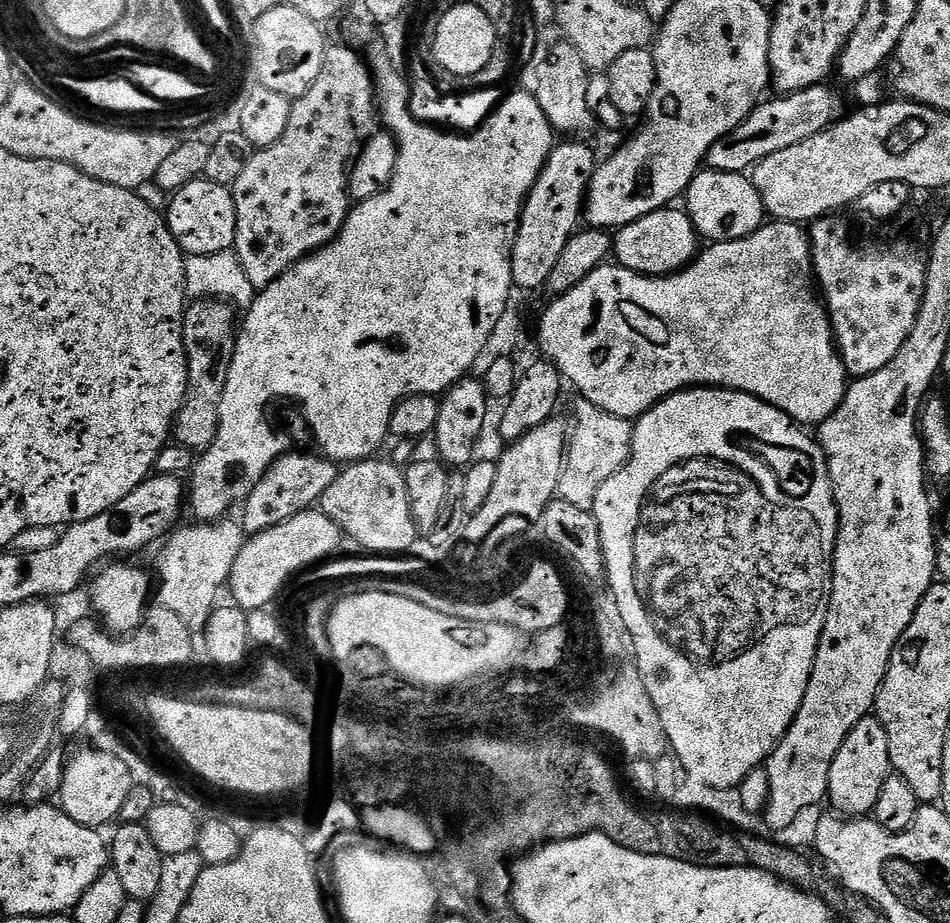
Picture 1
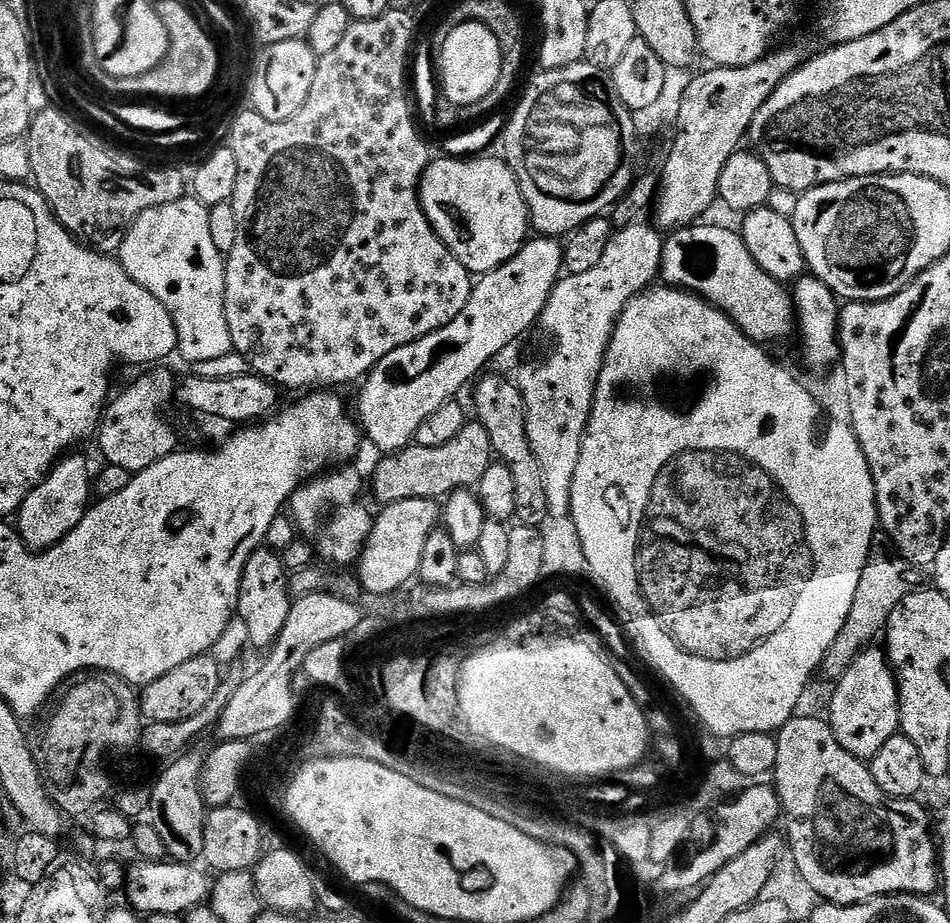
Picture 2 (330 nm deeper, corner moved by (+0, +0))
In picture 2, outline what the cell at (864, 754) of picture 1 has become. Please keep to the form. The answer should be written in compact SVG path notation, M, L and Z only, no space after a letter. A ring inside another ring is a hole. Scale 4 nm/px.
M869 646L864 649L863 654L854 658L850 670L842 674L842 678L835 681L832 692L832 701L828 704L826 719L832 726L834 738L850 754L854 754L859 760L870 762L878 750L882 750L882 745L890 742L900 732L900 689L896 686L896 673L892 670L892 665L888 663L887 655L880 652L876 646Z

